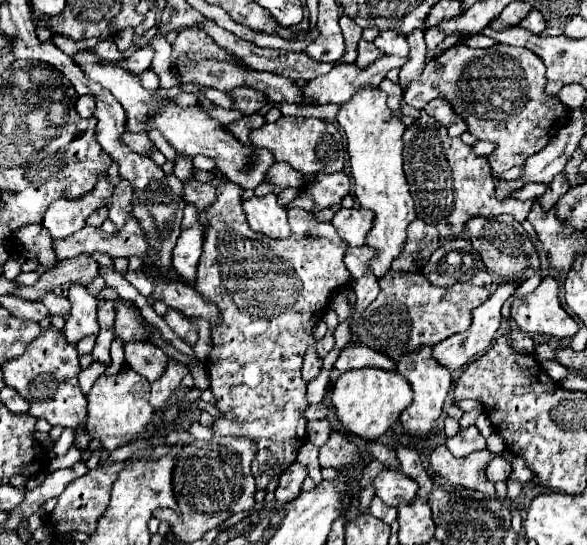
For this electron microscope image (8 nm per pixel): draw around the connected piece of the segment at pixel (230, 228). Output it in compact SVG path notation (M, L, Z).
M224 180L216 186L216 200L212 206L208 206L204 212L198 214L198 222L204 226L204 246L202 246L202 256L200 256L200 262L198 262L198 276L196 276L196 292L212 302L216 308L218 308L218 314L220 314L220 324L212 326L210 328L210 336L212 336L212 350L210 350L210 356L208 356L208 374L210 374L210 390L216 398L216 408L222 410L222 416L216 418L214 426L212 426L212 432L214 436L244 436L244 438L250 438L256 442L256 458L252 460L252 474L256 478L256 486L258 488L266 488L266 484L280 476L292 462L296 462L296 454L298 454L298 448L300 444L304 444L306 440L306 426L308 422L302 418L302 410L308 406L306 402L306 380L302 378L300 374L300 368L302 368L302 356L306 352L306 348L310 346L316 346L316 340L312 338L312 326L322 320L324 312L326 312L326 304L328 300L332 298L332 294L342 288L344 284L350 282L350 272L346 270L344 266L344 254L348 250L346 242L334 232L334 226L330 222L320 222L316 220L314 214L302 210L302 208L290 208L288 210L288 222L290 222L290 228L292 228L292 234L286 238L286 240L272 240L268 236L262 236L258 232L254 232L248 222L246 222L246 214L242 210L242 186L230 182L230 180Z

